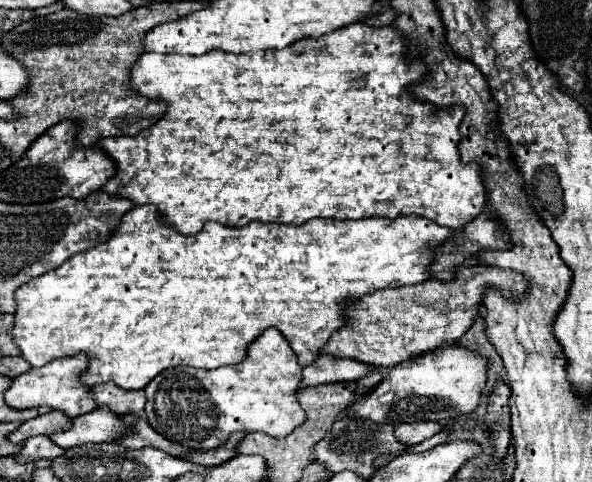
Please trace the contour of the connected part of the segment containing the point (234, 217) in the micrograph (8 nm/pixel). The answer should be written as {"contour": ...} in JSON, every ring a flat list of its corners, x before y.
{"contour":[[351,23,323,37,309,37,303,41,295,41,287,49,255,51,253,55,251,53,235,55,235,53,223,53,223,51,211,51,211,53,195,55,195,57,143,53,129,71,129,87,137,95,143,95,151,101,165,101,167,111,155,125,151,125,147,131,135,137,107,137,95,143,95,147,99,147,107,157,111,157,117,167,115,177,101,191,129,199,135,205,155,205,163,225,169,225,181,235,195,235,209,221,217,221,227,227,243,227,251,221,303,225,315,217,343,221,343,219,363,219,363,217,395,219,399,215,417,215,417,217,431,219,437,225,459,229,485,209,485,187,483,187,479,165,475,163,463,165,459,161,457,143,461,139,459,123,463,119,463,109,461,107,433,109,427,103,415,101,407,93,407,85,421,81,421,77,425,75,425,69,423,65,419,65,419,61,413,61,409,65,403,59,403,51,405,51,403,37,391,25,373,29,365,23]]}

